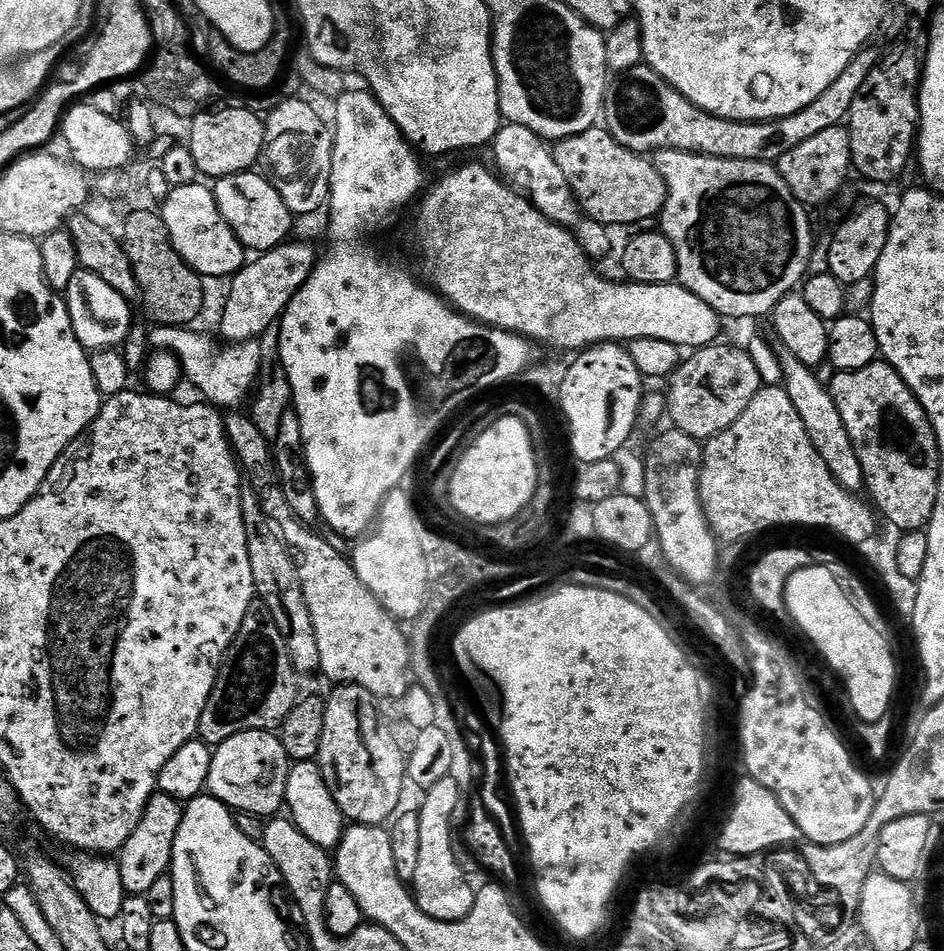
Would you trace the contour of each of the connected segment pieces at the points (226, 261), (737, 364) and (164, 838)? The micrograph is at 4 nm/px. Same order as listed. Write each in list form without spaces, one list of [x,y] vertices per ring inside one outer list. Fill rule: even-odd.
[[[197,182],[190,186],[171,189],[169,196],[162,203],[164,225],[170,234],[174,250],[178,250],[180,257],[200,277],[233,277],[246,263],[246,249],[226,222],[226,218],[222,218],[222,210],[218,210],[215,191],[203,183]]]
[[[724,343],[695,349],[689,360],[688,357],[681,359],[676,371],[666,380],[667,419],[672,419],[671,423],[678,430],[701,442],[707,442],[722,430],[734,426],[762,387],[758,366],[754,366],[754,358],[750,358],[747,347],[735,348]]]
[[[159,790],[152,793],[152,797],[146,802],[138,826],[134,826],[134,834],[126,838],[118,853],[125,893],[134,896],[145,895],[150,886],[158,882],[158,878],[169,875],[174,854],[174,838],[178,838],[178,826],[182,826],[183,813],[184,804],[181,801]]]

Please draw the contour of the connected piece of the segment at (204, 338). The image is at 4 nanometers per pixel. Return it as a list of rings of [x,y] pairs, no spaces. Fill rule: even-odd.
[[[156,326],[151,329],[150,344],[153,349],[173,352],[180,359],[180,370],[185,381],[188,380],[201,392],[207,403],[220,410],[236,410],[244,399],[257,387],[256,375],[260,372],[260,363],[264,360],[264,352],[260,349],[259,339],[247,340],[241,344],[228,344],[224,348],[216,348],[211,335],[192,332],[188,326],[170,328]]]

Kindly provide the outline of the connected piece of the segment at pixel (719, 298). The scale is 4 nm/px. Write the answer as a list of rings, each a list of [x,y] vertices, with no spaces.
[[[664,148],[655,153],[654,163],[668,187],[668,197],[658,217],[658,228],[670,242],[670,246],[674,246],[674,254],[678,258],[676,274],[679,283],[683,284],[686,290],[698,294],[698,298],[702,298],[702,302],[706,302],[706,306],[720,313],[721,317],[767,317],[776,309],[778,302],[782,302],[784,296],[801,287],[802,281],[809,275],[808,263],[812,260],[812,220],[808,217],[809,209],[800,204],[798,198],[794,198],[794,194],[790,194],[790,186],[786,186],[775,163],[766,160],[735,160],[734,158],[701,156],[698,152],[680,152],[677,148]]]

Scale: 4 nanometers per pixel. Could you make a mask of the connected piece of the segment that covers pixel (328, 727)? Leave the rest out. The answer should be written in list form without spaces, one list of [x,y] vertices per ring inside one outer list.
[[[342,684],[333,689],[333,692],[327,693],[326,696],[322,742],[316,755],[320,772],[330,794],[334,794],[334,802],[338,802],[338,810],[342,810],[345,821],[352,824],[387,825],[402,808],[400,799],[404,796],[404,784],[406,785],[405,749],[400,749],[395,734],[384,725],[379,710],[372,705],[375,704],[374,697],[366,690],[362,690],[362,686]]]

